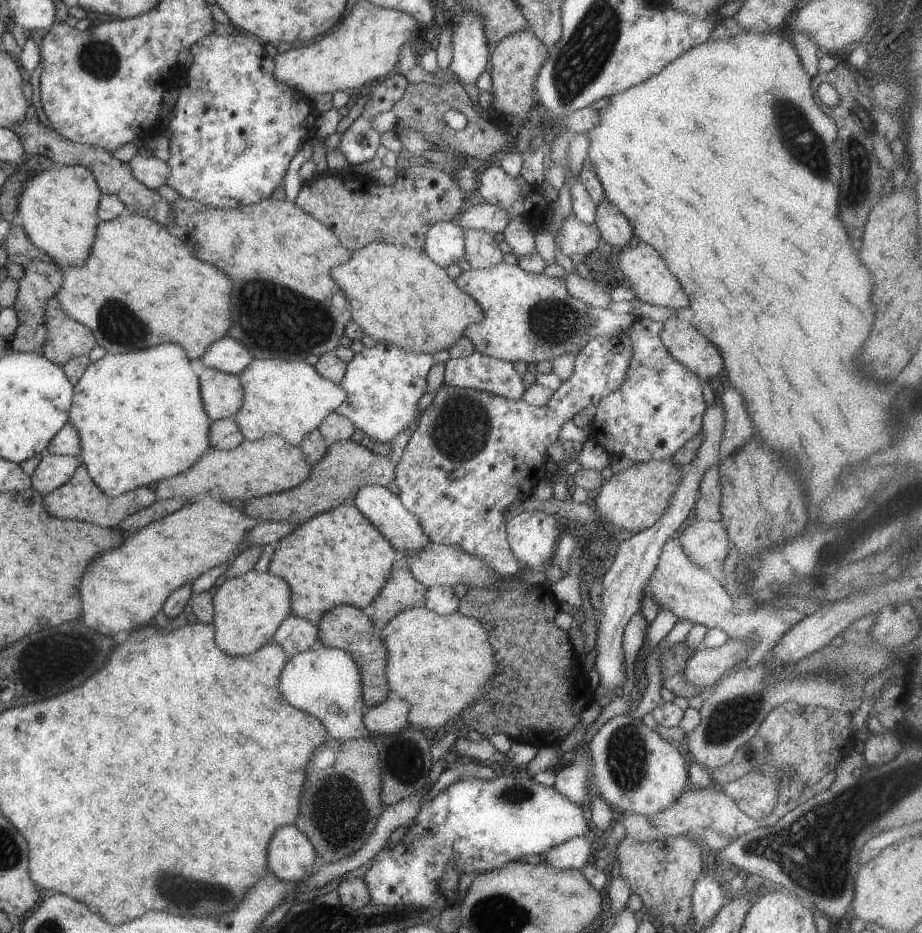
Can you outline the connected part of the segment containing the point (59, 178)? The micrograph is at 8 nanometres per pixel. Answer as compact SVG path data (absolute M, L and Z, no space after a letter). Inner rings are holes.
M55 163L55 166L37 168L23 184L17 198L17 219L27 239L55 260L57 267L79 266L85 262L99 220L97 202L102 193L89 170L82 165Z

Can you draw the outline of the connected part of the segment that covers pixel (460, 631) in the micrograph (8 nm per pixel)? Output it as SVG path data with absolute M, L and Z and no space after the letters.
M424 607L409 608L395 614L378 631L378 634L387 652L385 668L383 668L387 688L392 695L409 704L407 722L410 728L443 726L449 718L459 714L463 708L483 698L487 684L495 676L494 654L487 642L487 634L483 626L472 617L465 617L457 612L436 614Z

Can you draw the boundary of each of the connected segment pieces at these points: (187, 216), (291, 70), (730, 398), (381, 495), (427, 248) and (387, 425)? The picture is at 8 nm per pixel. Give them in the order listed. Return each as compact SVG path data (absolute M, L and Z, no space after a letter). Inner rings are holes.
M181 197L169 203L169 208L173 218L165 224L165 230L193 252L195 258L217 266L231 278L233 312L229 336L241 342L255 359L304 361L310 355L319 357L338 346L345 324L352 318L345 294L329 278L329 268L349 260L351 252L341 247L329 228L287 200L267 198L237 208L213 208Z
M357 1L346 17L313 44L297 45L272 59L273 78L287 88L296 89L306 97L311 94L332 94L353 90L363 84L373 84L396 71L397 54L407 38L415 41L423 36L413 16L393 10L377 8L369 2Z
M727 388L725 392L722 392L718 401L724 411L723 436L721 436L721 444L719 444L719 457L727 458L727 456L735 454L737 448L741 448L749 440L751 424L749 424L745 410L743 410L741 396L733 388Z
M365 484L355 492L351 504L389 542L397 555L411 556L413 552L419 552L427 542L430 542L427 536L421 532L417 518L411 512L407 512L401 505L398 496L391 494L385 487Z
M452 220L431 224L431 228L425 232L425 238L423 238L423 250L440 268L455 265L463 257L462 228Z
M385 340L373 348L364 348L346 363L344 376L339 382L345 392L345 401L335 408L334 413L343 416L377 442L390 442L402 430L415 425L419 418L418 400L425 394L427 374L433 366L433 357L397 348Z

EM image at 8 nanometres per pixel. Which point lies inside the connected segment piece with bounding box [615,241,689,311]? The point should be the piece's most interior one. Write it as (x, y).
(641, 266)

